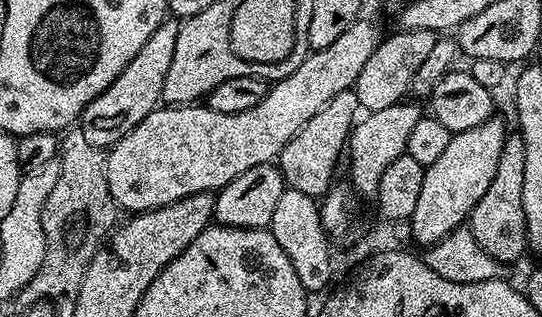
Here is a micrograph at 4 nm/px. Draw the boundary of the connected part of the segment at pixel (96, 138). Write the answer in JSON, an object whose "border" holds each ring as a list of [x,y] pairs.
{"border":[[[175,18],[165,19],[158,29],[154,29],[150,41],[138,49],[134,61],[130,61],[130,65],[126,65],[126,69],[114,77],[112,84],[84,107],[78,120],[78,129],[86,141],[90,141],[90,145],[101,149],[112,148],[122,141],[122,137],[126,137],[126,133],[130,133],[130,129],[134,129],[134,125],[138,125],[138,121],[142,121],[142,117],[161,106],[166,73],[170,73],[170,61],[174,61],[174,44],[178,41],[179,32],[180,23]]]}

